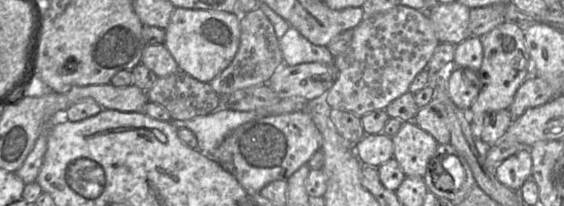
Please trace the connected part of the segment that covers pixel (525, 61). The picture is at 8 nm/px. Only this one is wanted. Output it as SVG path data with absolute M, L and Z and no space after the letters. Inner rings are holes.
M504 22L479 38L483 47L482 65L478 71L481 90L467 111L475 129L481 125L484 115L509 109L517 89L533 74L533 62L526 49L524 28L515 23Z

